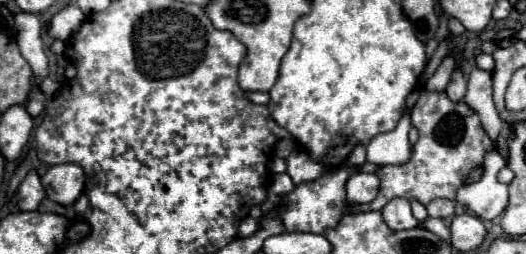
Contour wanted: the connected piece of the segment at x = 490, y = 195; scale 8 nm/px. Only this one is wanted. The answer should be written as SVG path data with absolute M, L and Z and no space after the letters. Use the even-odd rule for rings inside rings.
M491 151L485 155L485 173L481 181L463 183L457 191L455 201L465 205L473 215L495 221L507 207L507 185L497 181L497 171L505 167L505 159L501 153Z

